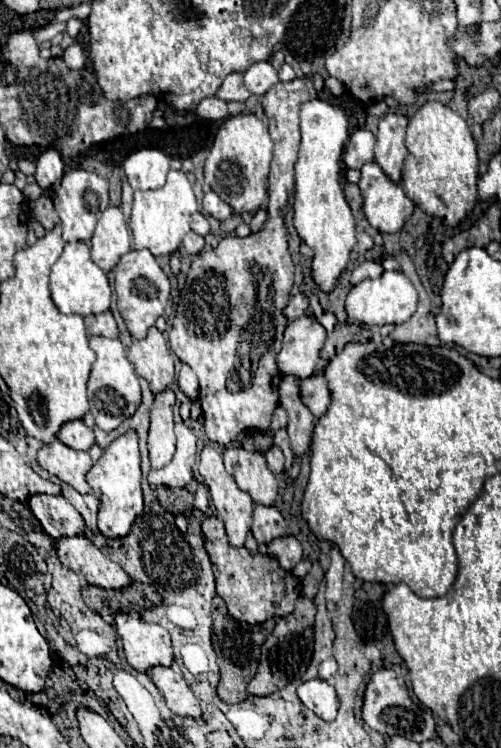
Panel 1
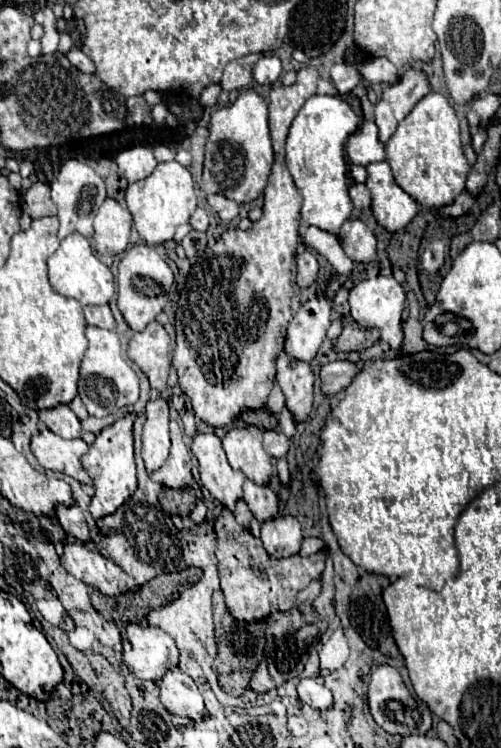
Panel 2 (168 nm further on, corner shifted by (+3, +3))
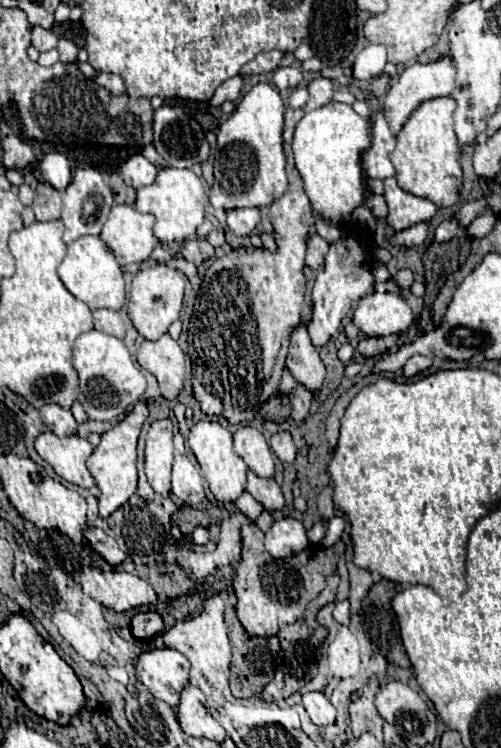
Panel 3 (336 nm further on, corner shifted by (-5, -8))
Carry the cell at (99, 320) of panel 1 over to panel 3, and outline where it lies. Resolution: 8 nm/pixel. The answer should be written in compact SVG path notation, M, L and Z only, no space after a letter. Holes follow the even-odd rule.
M100 308L100 310L94 310L92 316L94 316L94 328L96 330L100 330L104 334L110 334L110 336L116 336L116 338L124 338L126 328L124 328L122 318L116 310Z

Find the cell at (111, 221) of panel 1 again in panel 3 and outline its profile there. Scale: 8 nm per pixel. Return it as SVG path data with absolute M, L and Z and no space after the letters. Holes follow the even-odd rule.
M116 204L102 228L100 238L112 250L120 266L142 262L150 256L156 246L156 238L152 234L154 216L140 214L132 206Z

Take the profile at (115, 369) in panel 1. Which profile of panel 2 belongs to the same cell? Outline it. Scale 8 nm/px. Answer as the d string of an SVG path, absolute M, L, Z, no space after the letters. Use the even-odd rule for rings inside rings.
M88 325L86 337L88 337L88 349L86 349L86 353L82 357L82 365L80 365L78 395L84 401L88 413L94 417L106 417L106 415L116 413L124 405L136 403L138 395L140 395L138 375L122 357L122 347L120 347L118 335L114 331Z

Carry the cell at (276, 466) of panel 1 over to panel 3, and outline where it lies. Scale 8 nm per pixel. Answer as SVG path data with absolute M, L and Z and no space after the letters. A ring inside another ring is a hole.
M276 432L270 440L270 446L272 446L274 454L280 458L280 462L294 462L296 446L288 432Z

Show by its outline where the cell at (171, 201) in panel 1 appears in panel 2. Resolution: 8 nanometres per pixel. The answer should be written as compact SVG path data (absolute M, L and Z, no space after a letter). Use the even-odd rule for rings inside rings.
M178 161L158 163L148 177L128 185L126 203L128 203L128 209L132 209L134 227L140 233L140 237L148 245L162 245L174 237L180 225L188 223L190 215L196 209L196 193L194 193L192 175Z

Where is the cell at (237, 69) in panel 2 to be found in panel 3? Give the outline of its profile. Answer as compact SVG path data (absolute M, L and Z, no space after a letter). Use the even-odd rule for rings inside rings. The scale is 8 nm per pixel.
M278 50L262 52L252 62L244 64L244 68L240 68L240 76L246 78L246 76L252 76L252 74L264 74L268 70L276 70L280 60L282 60L282 52L278 52Z

